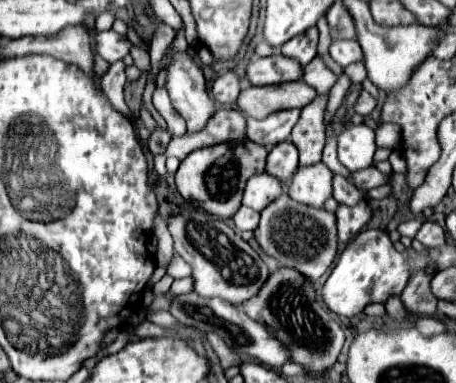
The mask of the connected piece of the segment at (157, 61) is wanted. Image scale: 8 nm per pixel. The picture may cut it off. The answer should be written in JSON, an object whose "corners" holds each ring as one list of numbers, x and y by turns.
{"corners":[[163,23,151,40,149,55,154,82,156,81,157,73,159,72,162,56,166,53,166,50,175,38,175,35,175,31,169,25]]}

